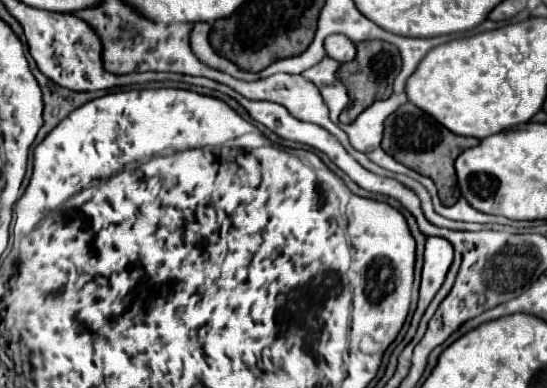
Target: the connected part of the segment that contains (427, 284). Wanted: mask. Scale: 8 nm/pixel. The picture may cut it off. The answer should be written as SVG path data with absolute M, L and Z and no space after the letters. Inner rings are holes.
M428 237L424 249L424 269L422 269L422 285L420 285L420 299L416 315L422 315L430 301L436 297L446 273L452 265L454 253L452 245L442 237Z

